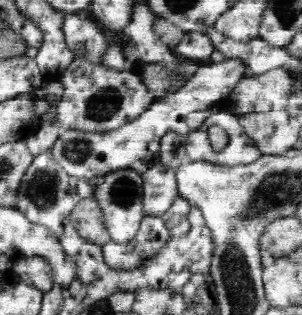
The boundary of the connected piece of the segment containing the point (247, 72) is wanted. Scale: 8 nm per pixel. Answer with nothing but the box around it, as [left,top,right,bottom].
[51,58,252,178]

